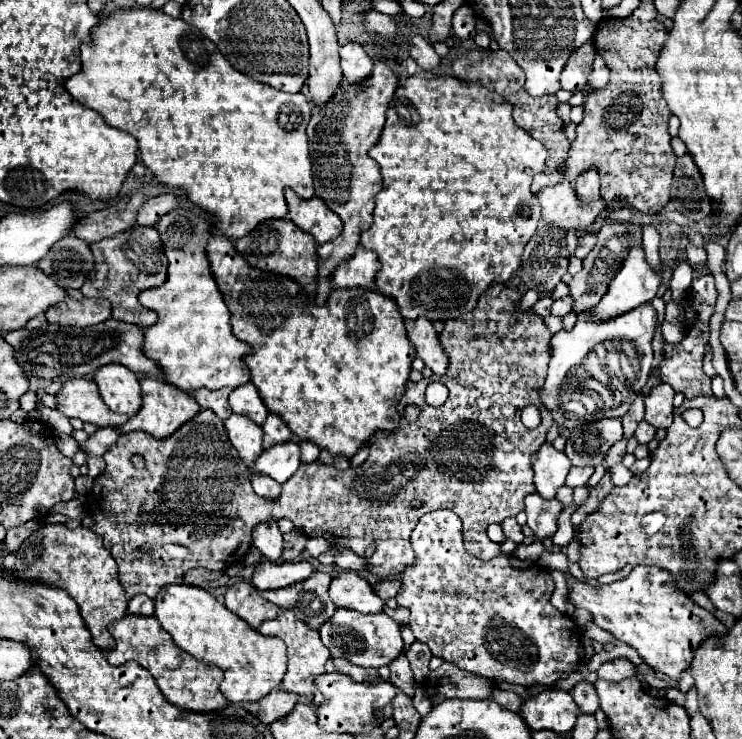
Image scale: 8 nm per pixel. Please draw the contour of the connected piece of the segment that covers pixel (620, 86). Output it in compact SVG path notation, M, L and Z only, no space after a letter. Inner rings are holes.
M641 3L625 19L603 19L595 31L595 49L605 59L611 77L605 89L595 89L587 93L585 115L577 125L577 139L571 143L569 159L563 165L563 177L575 181L589 167L599 167L601 175L601 197L611 203L615 199L627 203L627 207L641 213L659 213L671 201L671 181L675 167L675 153L671 149L669 137L669 117L671 111L661 95L661 77L655 71L657 55L665 45L665 27L657 21L657 11L653 3Z

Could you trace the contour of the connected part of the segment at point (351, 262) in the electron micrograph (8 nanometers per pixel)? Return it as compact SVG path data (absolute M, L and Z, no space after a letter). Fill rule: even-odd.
M363 247L357 249L353 259L347 259L339 263L335 269L333 283L337 287L369 287L371 291L377 291L375 279L381 271L381 263L373 251L365 251Z

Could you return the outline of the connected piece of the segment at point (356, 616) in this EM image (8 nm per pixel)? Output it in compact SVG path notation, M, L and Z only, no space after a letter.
M337 609L335 615L321 625L319 629L323 645L331 651L331 657L343 657L349 659L353 665L359 667L383 667L389 665L393 659L397 659L399 653L403 653L405 643L401 639L401 627L397 621L393 621L385 613L357 613L349 609Z

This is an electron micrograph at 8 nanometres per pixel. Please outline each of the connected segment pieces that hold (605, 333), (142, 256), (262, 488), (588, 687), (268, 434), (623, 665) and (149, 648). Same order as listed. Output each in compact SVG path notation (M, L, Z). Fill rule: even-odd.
M579 319L573 327L573 331L559 331L557 335L553 335L551 345L553 345L553 357L549 361L549 373L545 379L545 387L539 391L541 401L547 405L547 409L551 411L553 419L565 427L565 429L575 429L583 423L587 423L589 419L603 419L605 417L623 417L629 409L629 405L633 403L633 399L625 399L625 401L595 401L595 397L589 395L581 395L579 389L575 389L575 383L569 385L569 371L573 371L573 367L577 367L577 363L581 363L585 359L585 355L589 355L593 351L593 347L597 343L601 343L601 339L609 339L609 335L613 335L613 331L609 331L609 321L599 321L599 319Z
M131 227L115 237L103 239L97 245L93 245L93 253L95 253L95 271L99 273L91 273L83 287L81 293L85 297L105 297L111 301L111 317L119 319L119 321L127 321L139 327L151 327L157 321L157 315L147 311L145 307L141 307L141 303L137 301L139 293L145 289L153 289L153 287L161 287L161 283L165 283L167 279L167 259L163 253L163 243L161 237L157 233L155 227Z
M255 475L255 477L251 477L251 483L254 491L263 498L274 500L281 493L281 486L271 477Z
M577 683L575 685L575 703L579 705L579 709L587 715L593 715L599 709L599 699L597 699L597 691L591 683Z
M269 415L267 421L263 423L263 447L269 449L277 443L287 443L293 437L289 427L281 421L277 415Z
M615 659L609 663L603 663L597 671L597 675L601 679L609 679L609 681L621 681L621 679L629 679L633 675L637 675L633 663L629 659Z
M125 615L121 621L113 621L109 625L109 633L115 639L115 649L105 653L107 661L111 665L123 665L127 661L139 663L143 669L147 669L155 677L161 693L175 707L193 711L193 713L211 713L211 711L219 711L227 707L227 701L219 691L219 683L223 681L223 671L213 665L197 663L191 655L183 653L173 643L171 635L161 629L155 617Z

